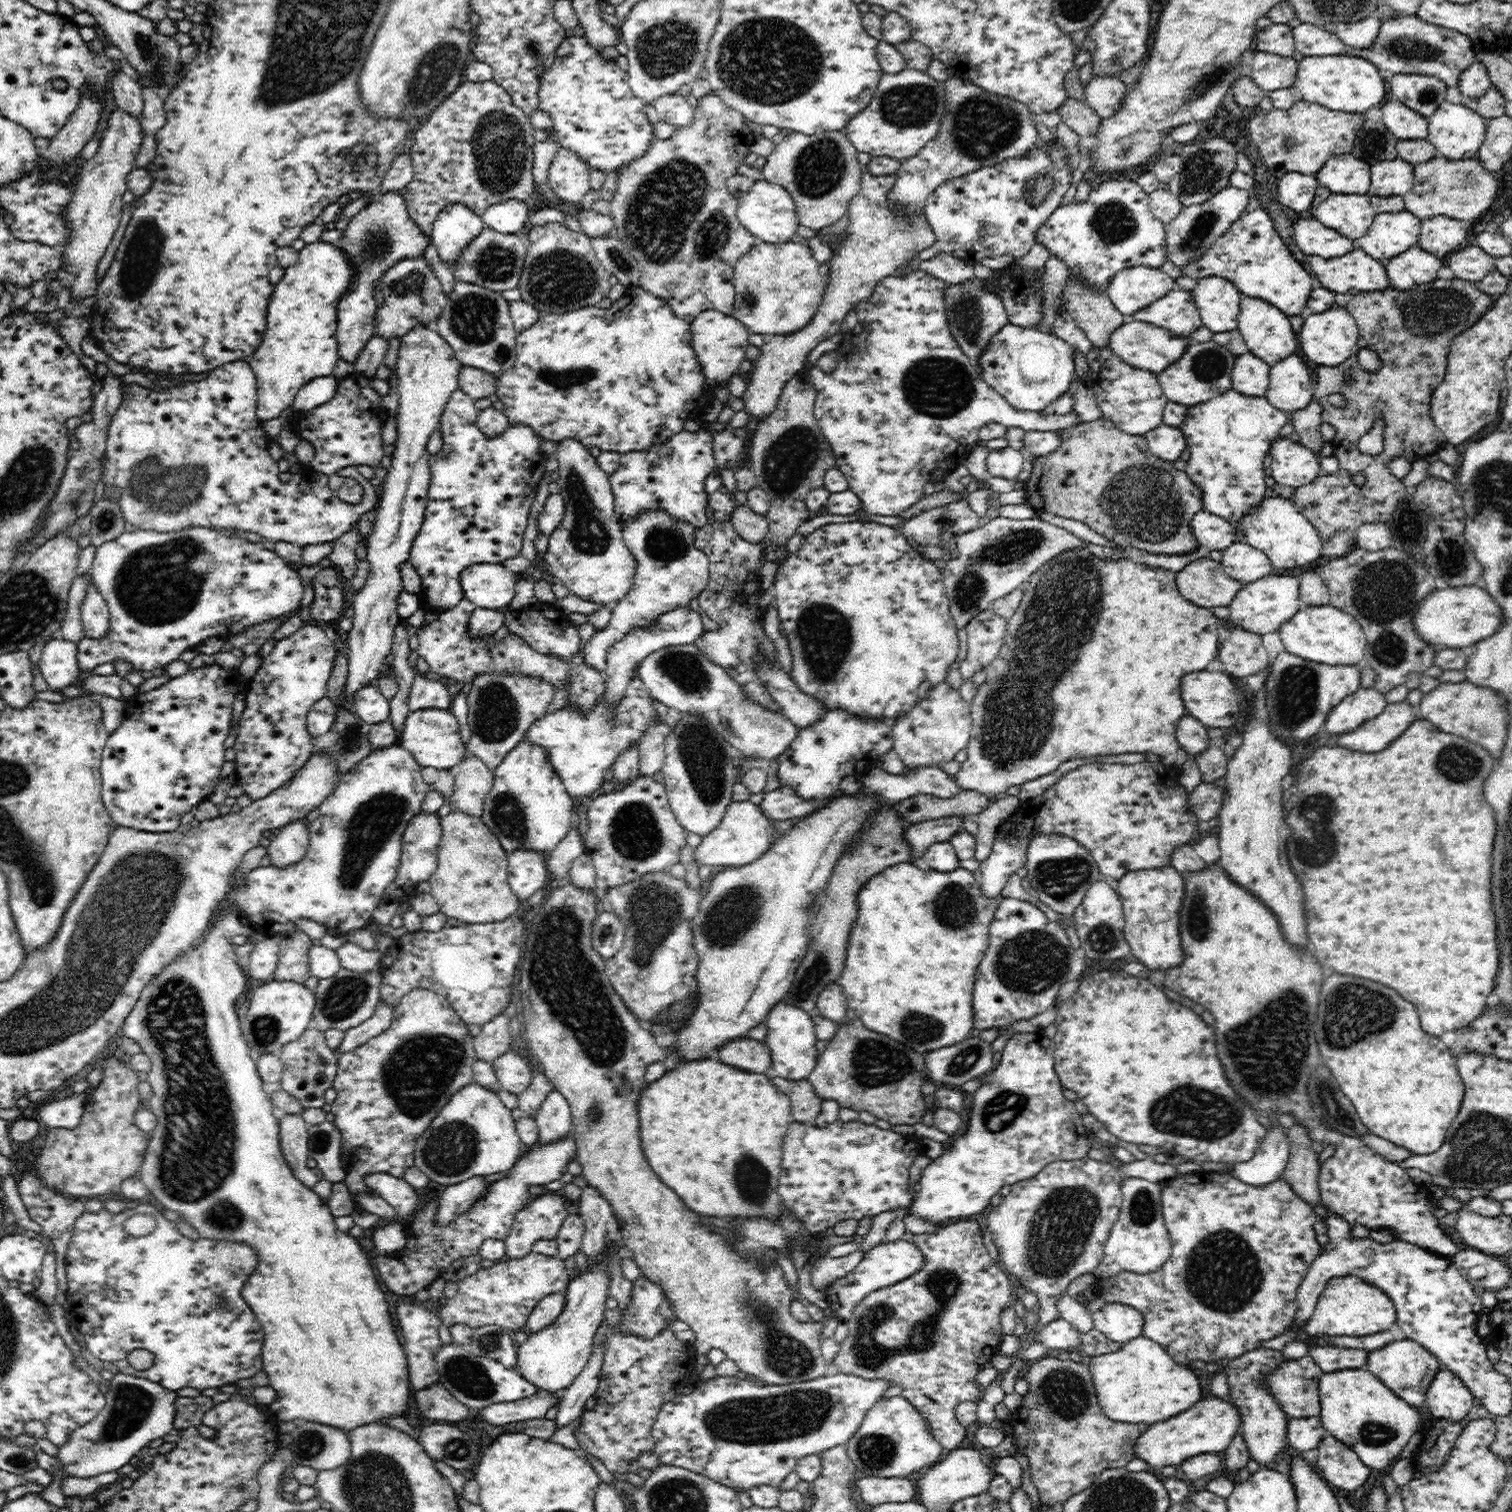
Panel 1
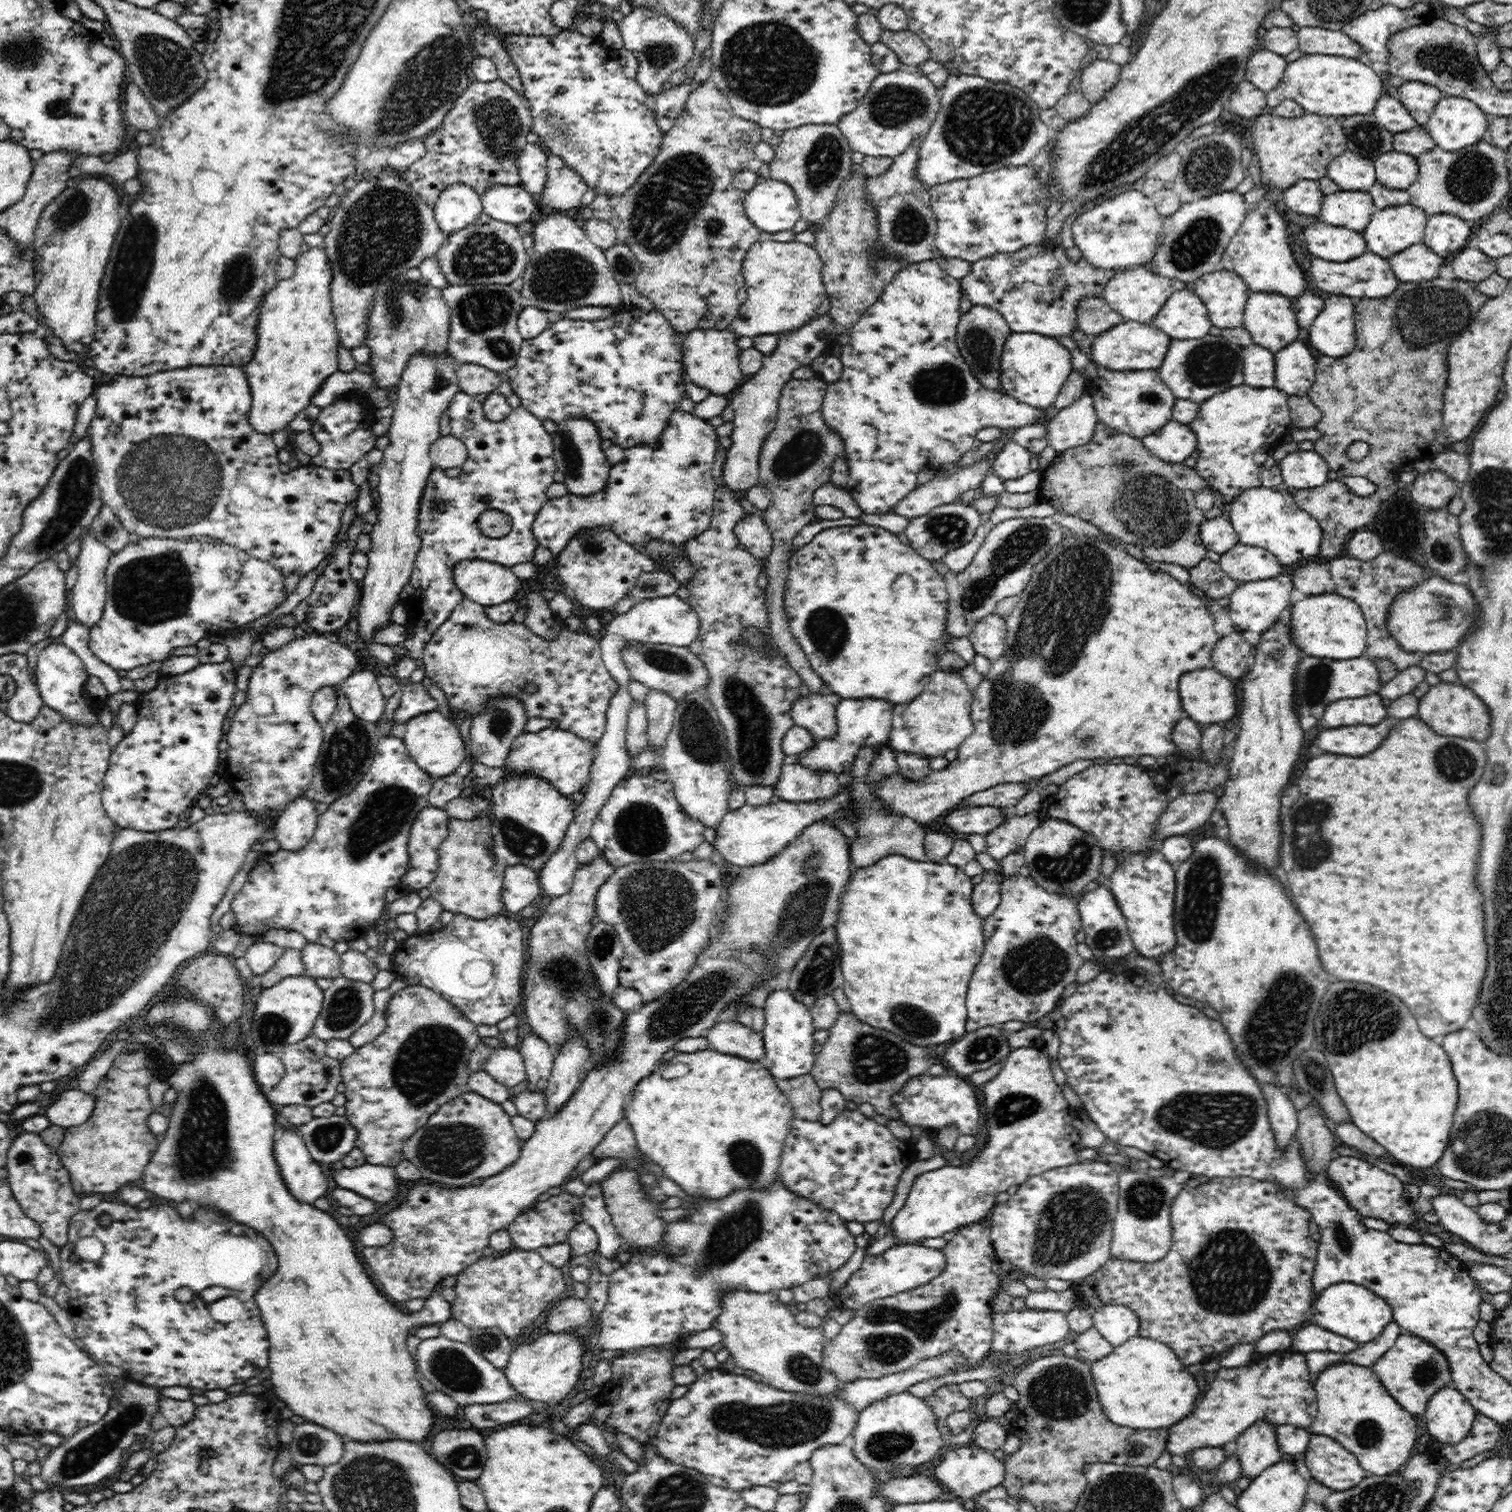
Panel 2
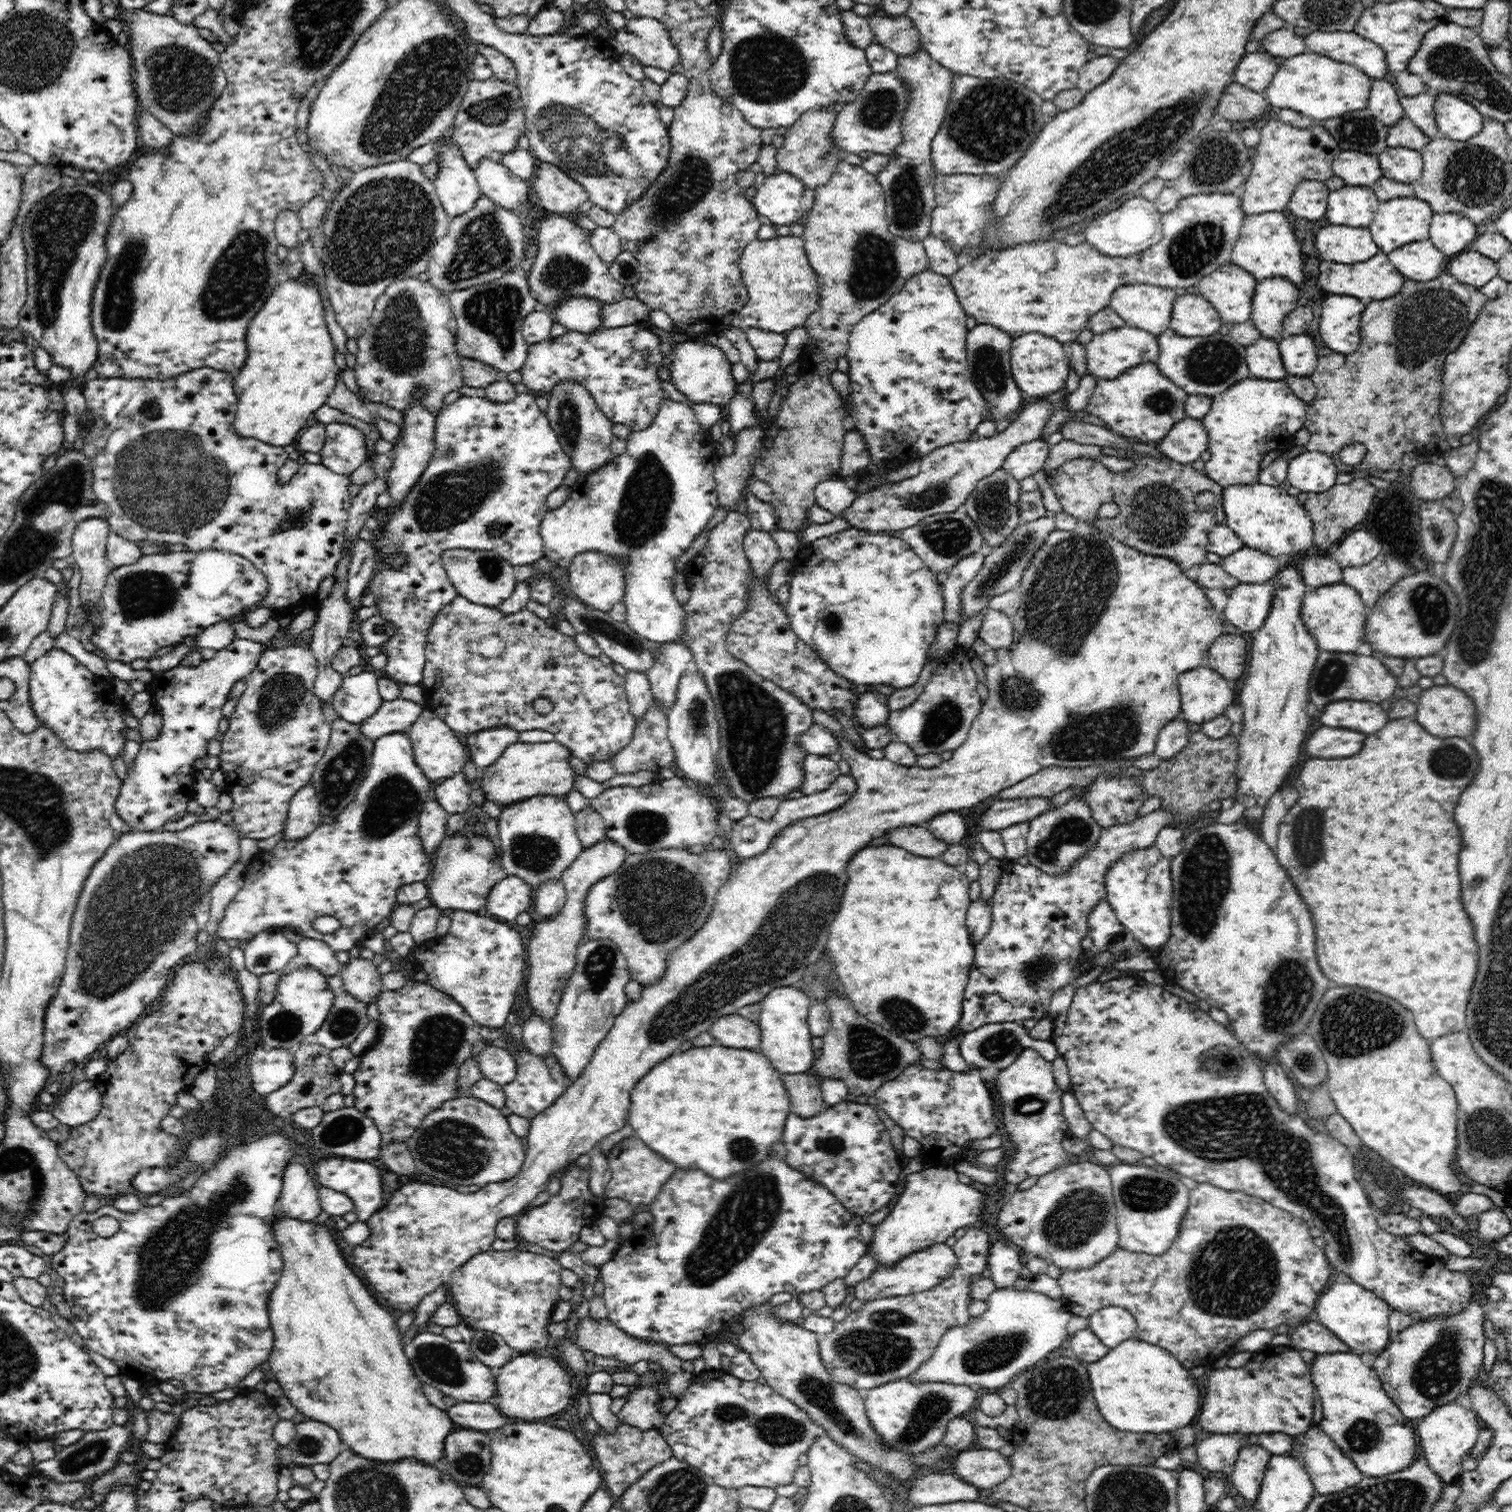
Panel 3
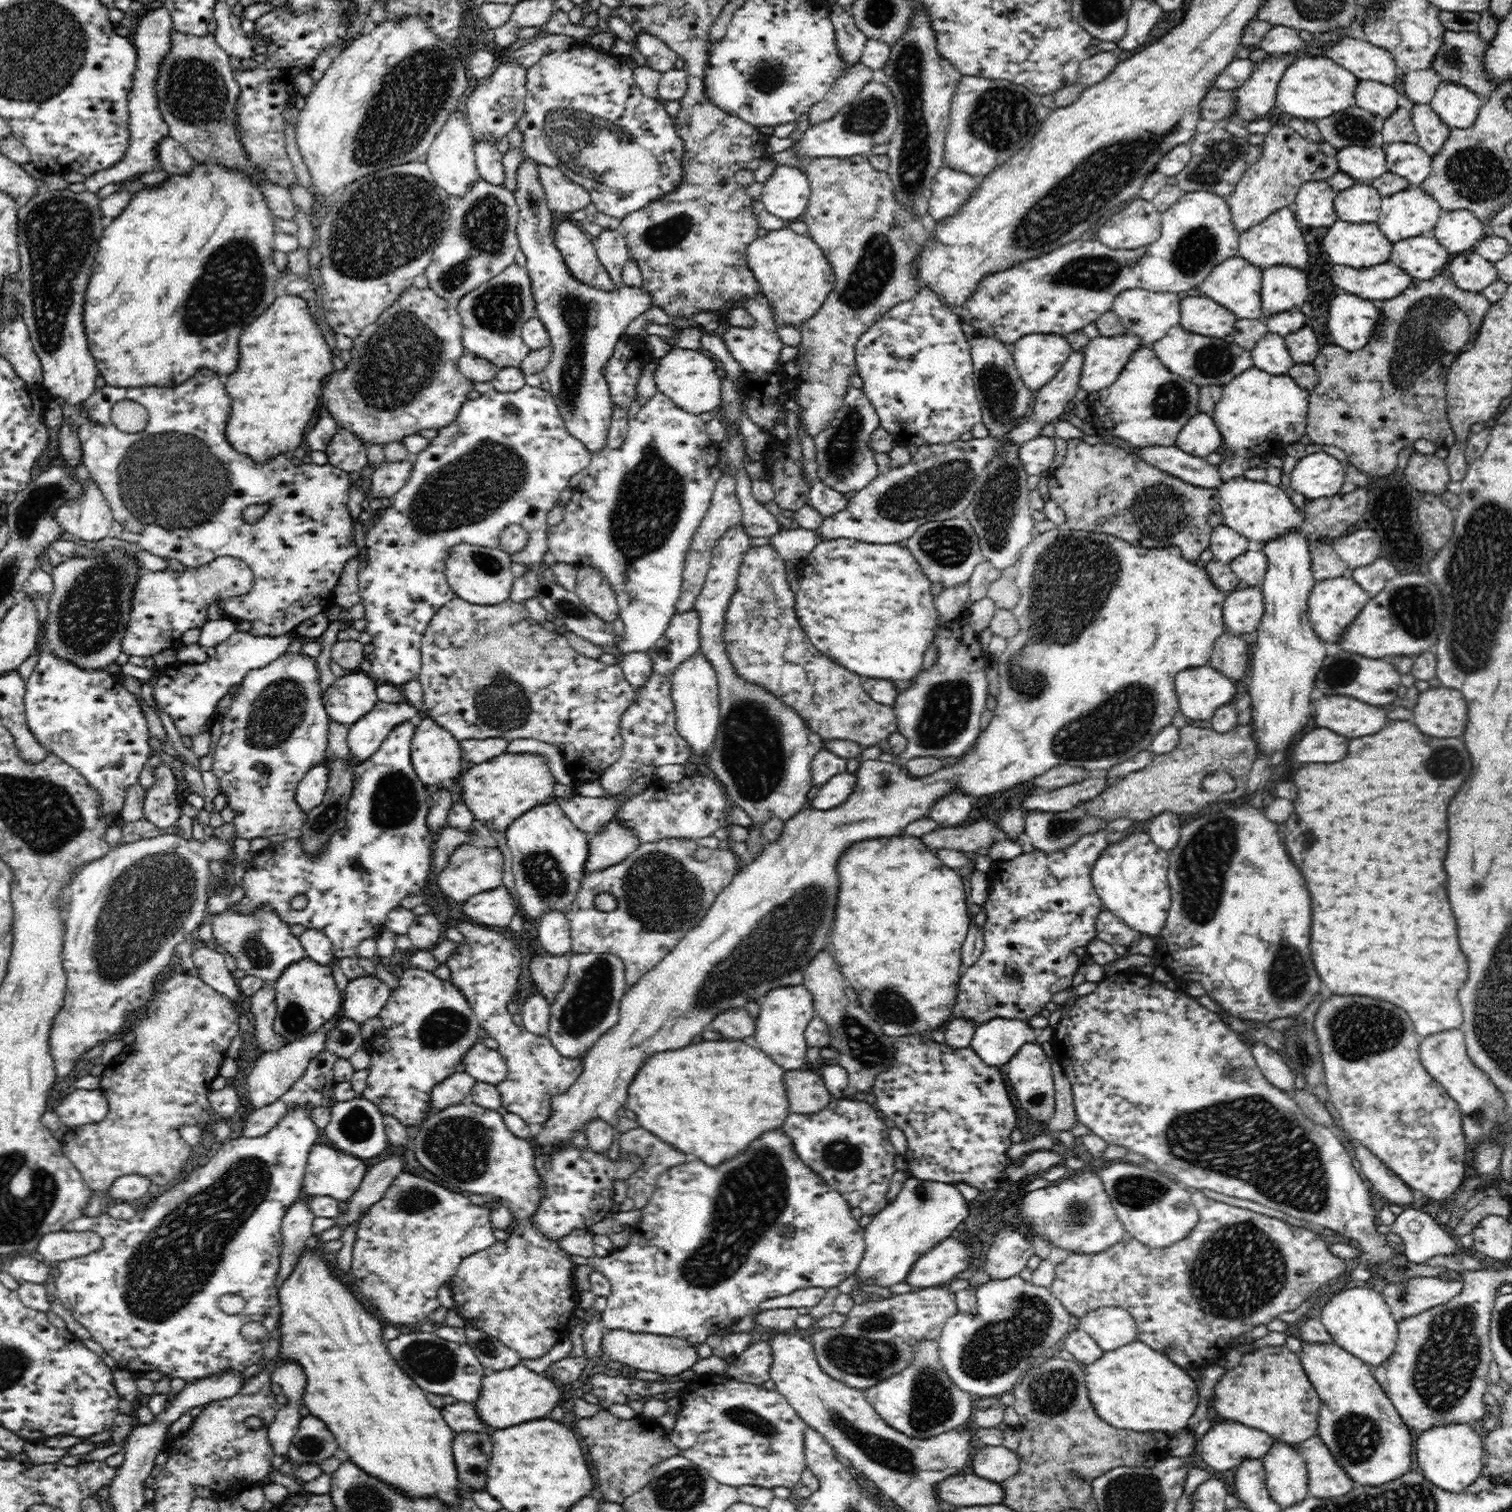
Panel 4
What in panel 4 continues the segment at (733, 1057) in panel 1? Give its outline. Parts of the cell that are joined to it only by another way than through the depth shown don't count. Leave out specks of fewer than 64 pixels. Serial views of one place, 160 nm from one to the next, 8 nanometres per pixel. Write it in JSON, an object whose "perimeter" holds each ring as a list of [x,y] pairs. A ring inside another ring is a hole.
{"perimeter":[[[743,1007],[729,1008],[721,1013],[712,1020],[709,1029],[718,1031],[726,1040],[742,1040],[755,1034],[755,1020]]]}

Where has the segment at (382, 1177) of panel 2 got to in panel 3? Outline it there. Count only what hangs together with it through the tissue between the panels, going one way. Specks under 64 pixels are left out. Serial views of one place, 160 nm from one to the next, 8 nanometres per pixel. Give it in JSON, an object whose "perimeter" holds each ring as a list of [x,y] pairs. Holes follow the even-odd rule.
{"perimeter":[[[326,1156],[318,1160],[310,1169],[319,1186],[331,1188],[350,1197],[355,1206],[353,1212],[358,1218],[357,1222],[364,1223],[384,1204],[382,1174],[378,1167],[368,1161]]]}

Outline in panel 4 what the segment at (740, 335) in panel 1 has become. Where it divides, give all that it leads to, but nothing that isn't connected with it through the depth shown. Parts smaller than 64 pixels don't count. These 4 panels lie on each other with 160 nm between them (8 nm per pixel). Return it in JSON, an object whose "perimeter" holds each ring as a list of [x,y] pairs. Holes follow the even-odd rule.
{"perimeter":[[[672,349],[663,356],[654,373],[657,390],[676,407],[692,414],[710,412],[722,406],[721,376],[716,374],[716,365],[703,353],[692,349]]]}

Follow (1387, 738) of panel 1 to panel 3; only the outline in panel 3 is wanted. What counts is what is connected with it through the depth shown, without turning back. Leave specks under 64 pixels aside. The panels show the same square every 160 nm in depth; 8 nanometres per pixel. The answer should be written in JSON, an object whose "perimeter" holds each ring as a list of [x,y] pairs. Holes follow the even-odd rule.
{"perimeter":[[[1318,728],[1306,740],[1306,752],[1312,758],[1348,758],[1360,752],[1366,736],[1344,728]]]}

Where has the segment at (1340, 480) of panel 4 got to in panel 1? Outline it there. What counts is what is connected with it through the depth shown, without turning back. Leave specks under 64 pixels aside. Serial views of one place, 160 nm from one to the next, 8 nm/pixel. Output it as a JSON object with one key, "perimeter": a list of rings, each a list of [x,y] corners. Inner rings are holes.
{"perimeter":[[[1276,438],[1270,443],[1268,472],[1282,486],[1306,486],[1321,474],[1320,458],[1312,449],[1292,441]]]}

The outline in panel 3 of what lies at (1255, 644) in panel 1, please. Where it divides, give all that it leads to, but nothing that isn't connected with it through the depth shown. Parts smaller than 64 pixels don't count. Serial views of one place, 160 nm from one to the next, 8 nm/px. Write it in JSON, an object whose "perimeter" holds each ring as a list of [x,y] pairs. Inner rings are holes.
{"perimeter":[[[1224,633],[1209,648],[1208,666],[1216,669],[1227,680],[1236,680],[1244,674],[1246,640],[1240,635]]]}

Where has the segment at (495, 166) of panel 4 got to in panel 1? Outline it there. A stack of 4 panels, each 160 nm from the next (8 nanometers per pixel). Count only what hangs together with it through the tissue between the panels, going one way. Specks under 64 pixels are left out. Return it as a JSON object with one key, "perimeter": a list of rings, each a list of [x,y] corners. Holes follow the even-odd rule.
{"perimeter":[[[508,199],[488,206],[481,214],[486,227],[500,233],[517,233],[528,220],[528,206],[524,201]]]}

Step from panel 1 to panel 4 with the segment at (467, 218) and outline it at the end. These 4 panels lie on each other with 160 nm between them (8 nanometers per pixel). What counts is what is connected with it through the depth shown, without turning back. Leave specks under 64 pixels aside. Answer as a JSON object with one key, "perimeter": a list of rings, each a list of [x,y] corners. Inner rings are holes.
{"perimeter":[[[460,110],[451,112],[446,124],[436,135],[427,152],[426,163],[429,166],[436,185],[448,193],[450,200],[454,200],[468,192],[472,185],[480,178],[473,149],[472,129],[468,115]]]}

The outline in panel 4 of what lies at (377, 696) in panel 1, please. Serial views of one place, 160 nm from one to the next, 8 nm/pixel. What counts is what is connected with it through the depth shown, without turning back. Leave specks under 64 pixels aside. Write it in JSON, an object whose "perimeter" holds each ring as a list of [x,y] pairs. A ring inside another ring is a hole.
{"perimeter":[[[348,672],[338,677],[322,694],[324,708],[334,722],[354,724],[379,701],[377,687],[366,672]]]}

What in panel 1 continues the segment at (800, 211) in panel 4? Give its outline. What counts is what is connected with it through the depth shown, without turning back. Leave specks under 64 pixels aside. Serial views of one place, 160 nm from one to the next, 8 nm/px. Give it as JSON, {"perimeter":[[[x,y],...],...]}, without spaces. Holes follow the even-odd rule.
{"perimeter":[[[764,180],[755,181],[753,187],[737,199],[737,217],[754,237],[762,238],[763,242],[778,244],[791,241],[797,233],[799,220],[794,199],[784,187]]]}

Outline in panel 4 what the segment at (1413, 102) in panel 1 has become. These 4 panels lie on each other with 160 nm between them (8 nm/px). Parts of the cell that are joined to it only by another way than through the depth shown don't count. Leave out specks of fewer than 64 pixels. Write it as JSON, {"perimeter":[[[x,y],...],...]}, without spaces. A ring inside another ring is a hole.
{"perimeter":[[[1413,104],[1412,120],[1418,135],[1417,145],[1432,158],[1442,150],[1451,128],[1432,110],[1428,104]]]}

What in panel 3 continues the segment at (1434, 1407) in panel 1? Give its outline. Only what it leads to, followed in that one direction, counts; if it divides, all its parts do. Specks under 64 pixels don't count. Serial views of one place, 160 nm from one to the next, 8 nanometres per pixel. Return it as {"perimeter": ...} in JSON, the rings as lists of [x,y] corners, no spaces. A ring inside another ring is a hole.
{"perimeter":[[[1459,1402],[1444,1404],[1432,1410],[1417,1424],[1420,1446],[1427,1465],[1443,1480],[1446,1485],[1454,1485],[1454,1480],[1463,1473],[1462,1462],[1472,1449],[1481,1430],[1479,1416]]]}

